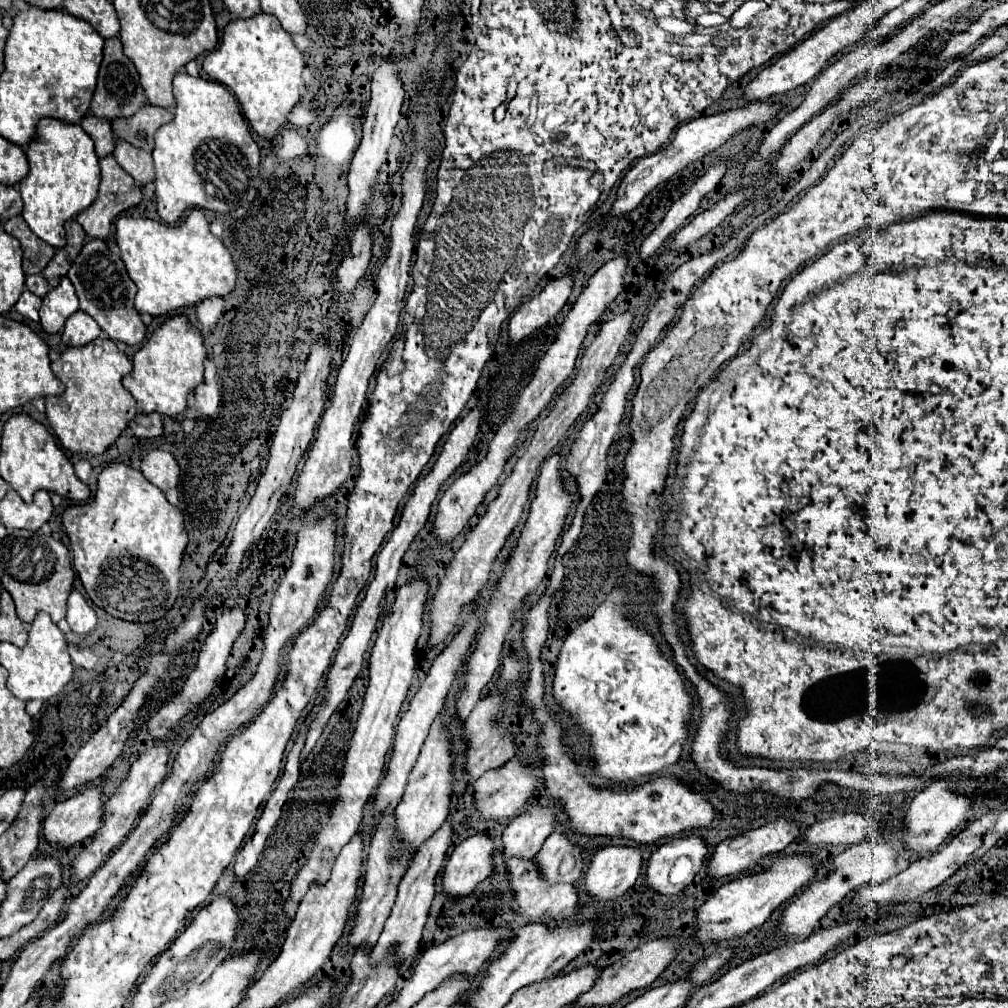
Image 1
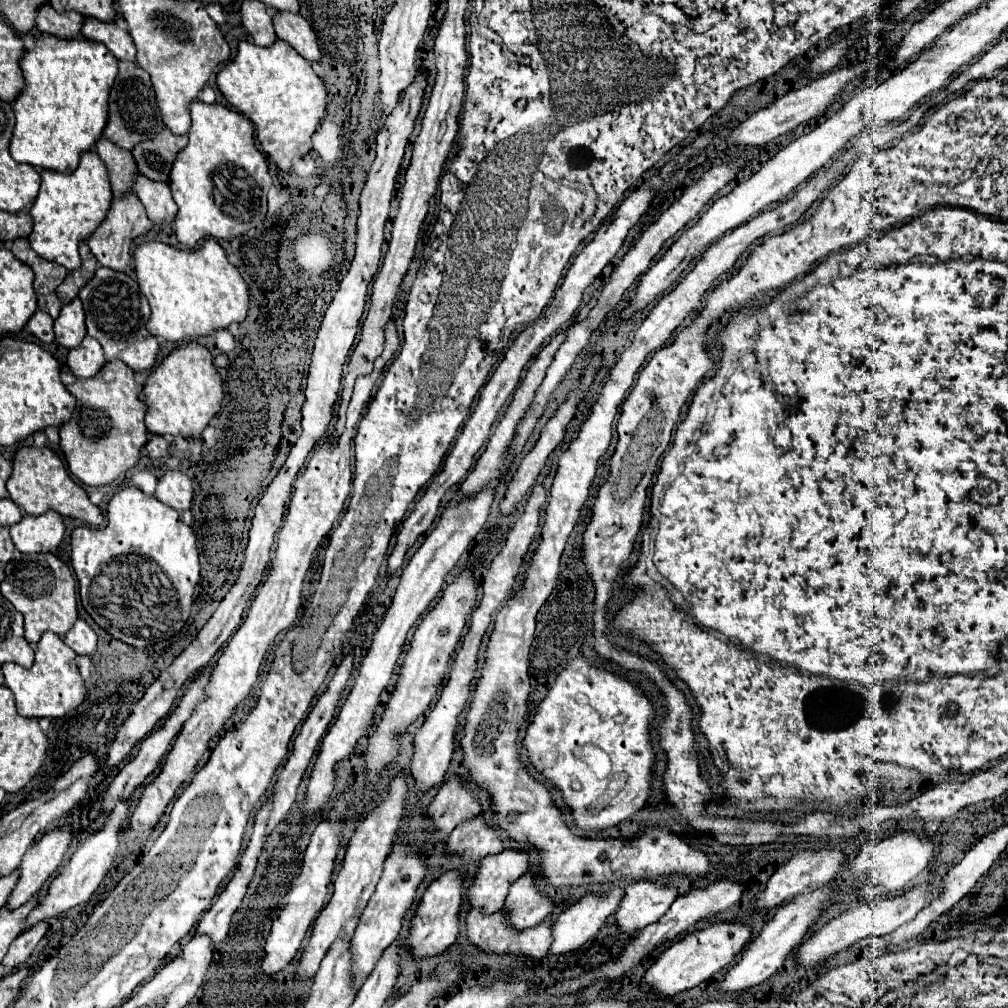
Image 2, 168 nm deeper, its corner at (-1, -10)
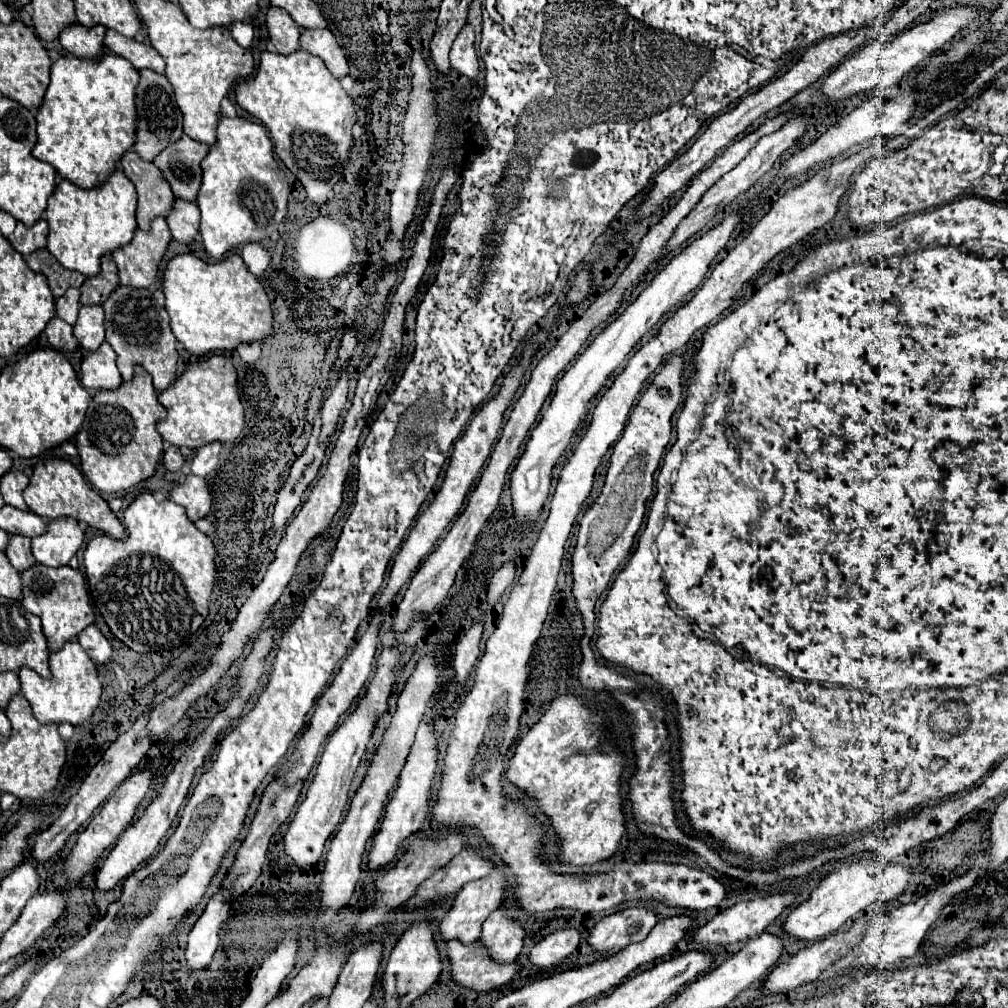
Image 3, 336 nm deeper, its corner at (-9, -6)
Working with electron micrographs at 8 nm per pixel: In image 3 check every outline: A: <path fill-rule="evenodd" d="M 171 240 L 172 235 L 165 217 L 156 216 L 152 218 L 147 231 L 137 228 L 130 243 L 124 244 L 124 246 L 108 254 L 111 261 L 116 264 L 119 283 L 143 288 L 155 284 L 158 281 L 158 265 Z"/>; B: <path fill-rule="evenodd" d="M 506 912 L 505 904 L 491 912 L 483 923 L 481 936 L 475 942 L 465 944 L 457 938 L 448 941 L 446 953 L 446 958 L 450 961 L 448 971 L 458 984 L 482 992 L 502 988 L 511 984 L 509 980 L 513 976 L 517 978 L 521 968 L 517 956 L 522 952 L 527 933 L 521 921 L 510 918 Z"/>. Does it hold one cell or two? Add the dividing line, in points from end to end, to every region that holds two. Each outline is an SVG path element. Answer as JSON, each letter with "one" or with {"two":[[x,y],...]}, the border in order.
{"A":"one","B":{"two":[[477,939],[498,960],[516,959]]}}

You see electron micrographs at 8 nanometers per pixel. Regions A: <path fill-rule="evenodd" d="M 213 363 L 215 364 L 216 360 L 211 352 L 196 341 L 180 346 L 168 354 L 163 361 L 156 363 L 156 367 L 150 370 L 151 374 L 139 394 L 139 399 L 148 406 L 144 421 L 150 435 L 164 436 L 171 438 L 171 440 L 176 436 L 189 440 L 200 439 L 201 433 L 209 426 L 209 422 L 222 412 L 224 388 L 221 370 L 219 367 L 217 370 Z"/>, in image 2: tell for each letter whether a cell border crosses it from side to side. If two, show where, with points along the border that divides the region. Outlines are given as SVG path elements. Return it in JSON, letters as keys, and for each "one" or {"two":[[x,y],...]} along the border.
{"A":"one"}

